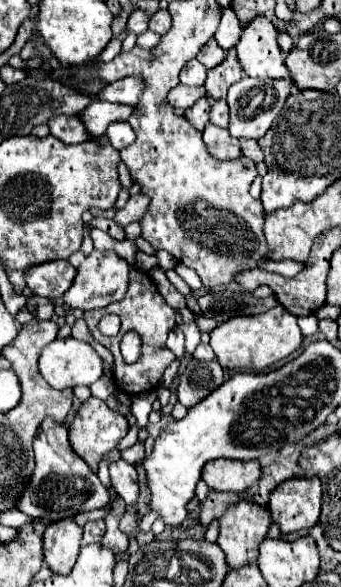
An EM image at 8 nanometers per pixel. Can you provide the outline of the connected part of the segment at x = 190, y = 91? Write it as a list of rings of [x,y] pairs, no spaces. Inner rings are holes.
[[[177,85],[171,93],[169,93],[169,103],[173,105],[173,107],[181,107],[181,109],[189,109],[189,107],[193,107],[195,105],[195,101],[197,99],[201,99],[201,97],[207,97],[207,91],[205,91],[205,87],[201,85],[201,87],[187,87],[187,85]]]

